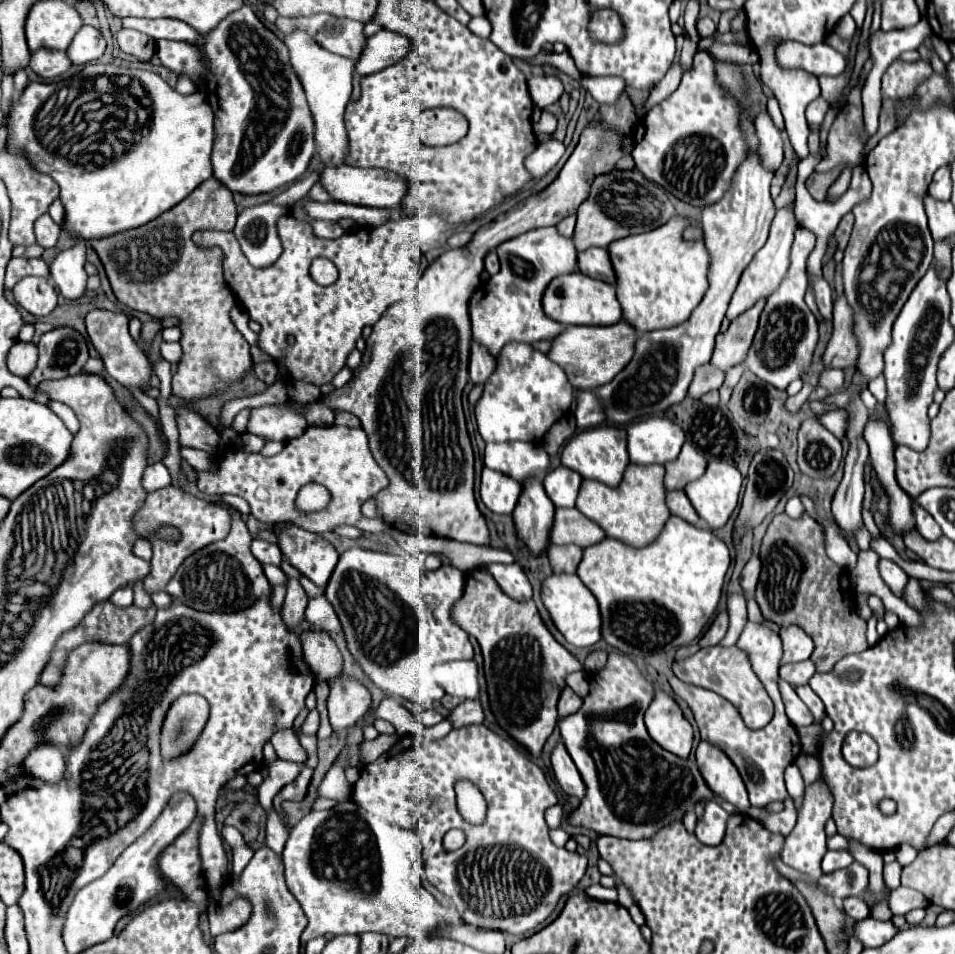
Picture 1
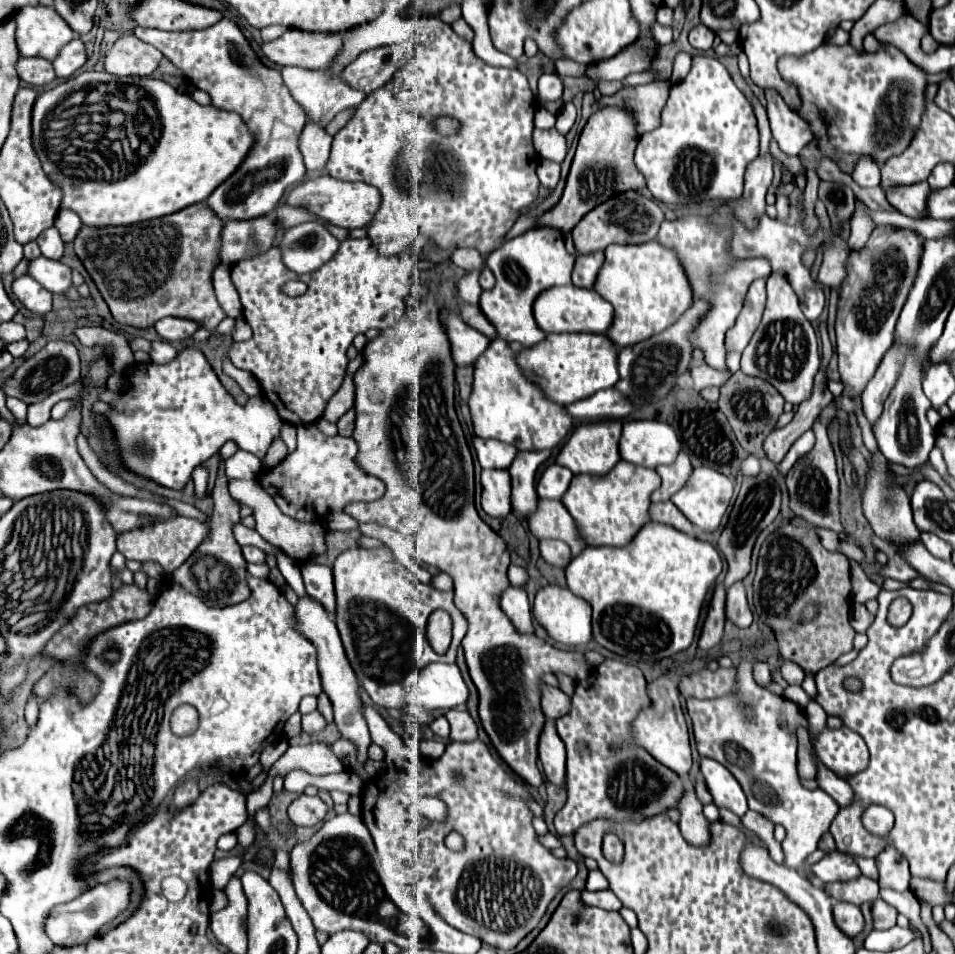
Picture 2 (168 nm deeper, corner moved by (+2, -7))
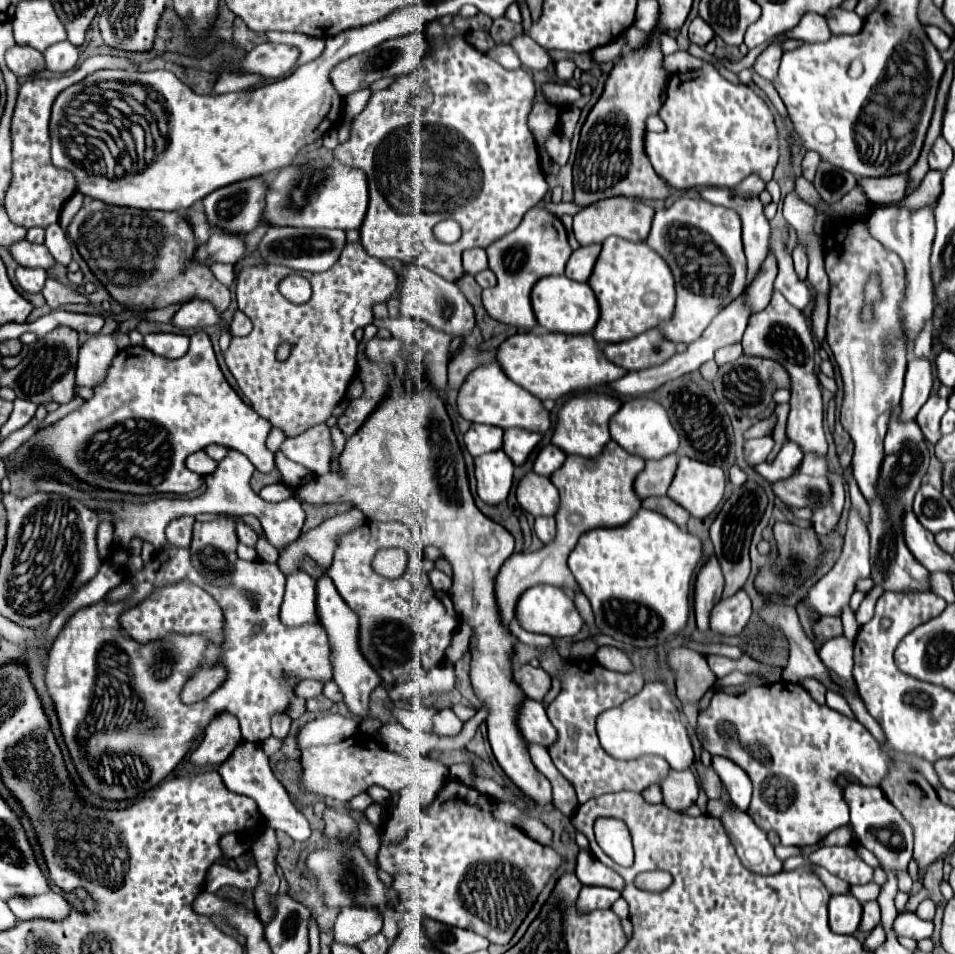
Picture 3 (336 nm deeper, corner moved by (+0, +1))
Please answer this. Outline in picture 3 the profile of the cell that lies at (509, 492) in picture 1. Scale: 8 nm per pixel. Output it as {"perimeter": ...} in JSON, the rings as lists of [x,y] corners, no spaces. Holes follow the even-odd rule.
{"perimeter":[[[497,450],[495,454],[485,454],[475,458],[475,476],[477,476],[477,494],[485,504],[505,502],[513,486],[513,462]]]}

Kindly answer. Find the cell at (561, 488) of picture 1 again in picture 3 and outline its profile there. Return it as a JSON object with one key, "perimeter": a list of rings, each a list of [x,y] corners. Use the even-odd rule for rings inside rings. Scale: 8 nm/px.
{"perimeter":[[[549,444],[549,446],[545,446],[545,448],[537,454],[537,460],[535,460],[535,464],[533,464],[533,470],[535,470],[539,476],[549,478],[553,472],[557,472],[557,470],[563,466],[565,460],[567,460],[567,456],[563,454],[563,450],[559,450],[557,446]]]}

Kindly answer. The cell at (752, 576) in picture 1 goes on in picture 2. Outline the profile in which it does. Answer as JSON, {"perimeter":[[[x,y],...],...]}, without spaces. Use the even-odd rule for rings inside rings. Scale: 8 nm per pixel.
{"perimeter":[[[737,582],[727,590],[725,618],[739,628],[749,628],[751,626],[753,616],[751,616],[749,604],[747,604],[747,594],[745,594],[745,588],[743,588],[743,582]]]}

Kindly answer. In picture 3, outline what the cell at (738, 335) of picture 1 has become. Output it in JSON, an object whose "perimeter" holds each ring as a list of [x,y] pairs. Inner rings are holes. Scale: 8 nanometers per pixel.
{"perimeter":[[[769,254],[745,294],[745,306],[751,310],[751,314],[763,310],[769,304],[775,276],[777,276],[777,262],[775,262],[773,254]]]}

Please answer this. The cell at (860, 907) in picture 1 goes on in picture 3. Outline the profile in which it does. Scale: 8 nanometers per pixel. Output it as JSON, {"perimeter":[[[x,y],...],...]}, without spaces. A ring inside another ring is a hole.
{"perimeter":[[[833,894],[829,900],[829,926],[837,934],[855,934],[863,916],[861,902],[851,894]]]}

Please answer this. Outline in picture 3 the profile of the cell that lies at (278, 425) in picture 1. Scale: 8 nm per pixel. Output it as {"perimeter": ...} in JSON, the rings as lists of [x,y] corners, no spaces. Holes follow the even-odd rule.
{"perimeter":[[[195,332],[191,336],[187,354],[175,360],[157,356],[145,346],[127,346],[119,350],[105,382],[95,386],[93,398],[25,442],[19,450],[19,460],[29,456],[31,452],[47,454],[51,458],[57,458],[67,470],[79,476],[79,480],[107,490],[133,494],[189,494],[203,484],[203,476],[193,474],[187,468],[185,458],[209,444],[223,444],[227,448],[239,450],[253,462],[259,472],[273,472],[275,458],[273,452],[265,446],[269,430],[271,422],[259,416],[251,404],[245,404],[225,380],[209,336],[205,332]]]}

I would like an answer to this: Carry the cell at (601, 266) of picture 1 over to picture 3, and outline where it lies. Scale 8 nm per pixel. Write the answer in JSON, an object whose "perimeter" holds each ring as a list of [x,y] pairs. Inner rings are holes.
{"perimeter":[[[591,244],[591,246],[577,248],[567,262],[565,276],[571,278],[571,280],[577,280],[577,282],[587,282],[591,272],[593,272],[593,266],[597,262],[599,252],[601,252],[601,244]]]}

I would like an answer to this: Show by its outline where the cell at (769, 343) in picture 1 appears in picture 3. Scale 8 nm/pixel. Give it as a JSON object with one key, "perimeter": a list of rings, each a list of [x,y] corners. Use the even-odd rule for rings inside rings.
{"perimeter":[[[773,292],[769,306],[749,318],[743,336],[743,354],[771,358],[779,362],[791,378],[791,412],[787,420],[787,438],[797,442],[803,452],[827,452],[827,440],[823,432],[823,400],[821,384],[815,372],[815,340],[811,326],[807,324],[803,312],[787,302],[781,292]]]}

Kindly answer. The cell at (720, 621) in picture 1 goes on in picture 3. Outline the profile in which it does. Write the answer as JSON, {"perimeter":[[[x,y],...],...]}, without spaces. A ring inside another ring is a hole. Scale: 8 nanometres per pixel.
{"perimeter":[[[711,558],[699,572],[695,582],[695,618],[701,632],[709,630],[709,616],[715,602],[723,594],[723,572],[717,558]]]}

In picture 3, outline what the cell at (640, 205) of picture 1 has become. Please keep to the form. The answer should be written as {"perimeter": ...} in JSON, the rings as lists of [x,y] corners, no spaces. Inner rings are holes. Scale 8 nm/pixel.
{"perimeter":[[[613,196],[607,200],[599,200],[599,202],[583,208],[581,212],[577,212],[573,216],[573,232],[575,232],[575,238],[581,246],[595,244],[595,242],[601,244],[609,236],[621,236],[631,242],[643,242],[649,236],[653,214],[655,214],[655,210],[637,198]]]}

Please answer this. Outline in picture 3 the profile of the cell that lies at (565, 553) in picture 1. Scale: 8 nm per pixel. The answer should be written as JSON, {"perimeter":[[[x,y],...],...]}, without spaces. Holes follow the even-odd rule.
{"perimeter":[[[535,518],[535,534],[539,536],[539,540],[541,540],[543,544],[553,542],[555,532],[557,532],[555,518]]]}

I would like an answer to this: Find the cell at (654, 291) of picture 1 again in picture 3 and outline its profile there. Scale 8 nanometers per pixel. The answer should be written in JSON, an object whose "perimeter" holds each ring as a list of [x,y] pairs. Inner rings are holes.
{"perimeter":[[[619,236],[607,238],[589,286],[595,290],[601,308],[601,318],[593,330],[597,342],[631,340],[649,328],[665,324],[675,312],[677,294],[673,272],[647,242],[631,242]]]}

